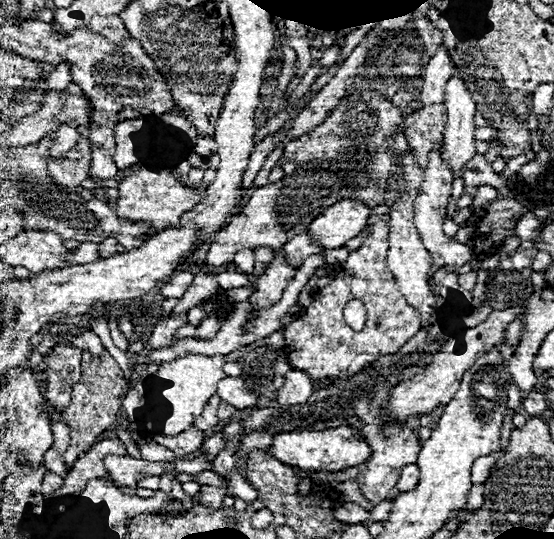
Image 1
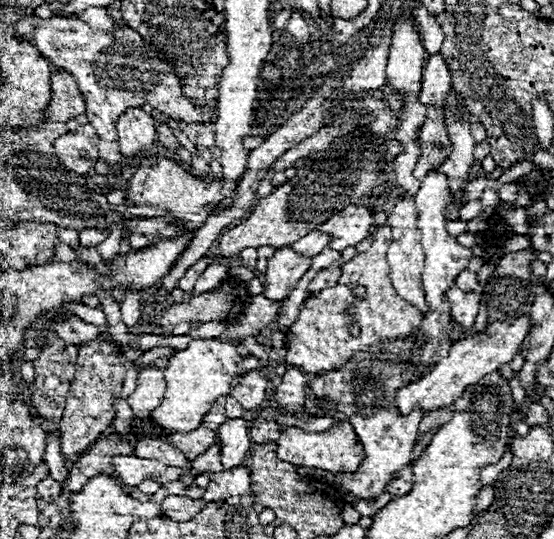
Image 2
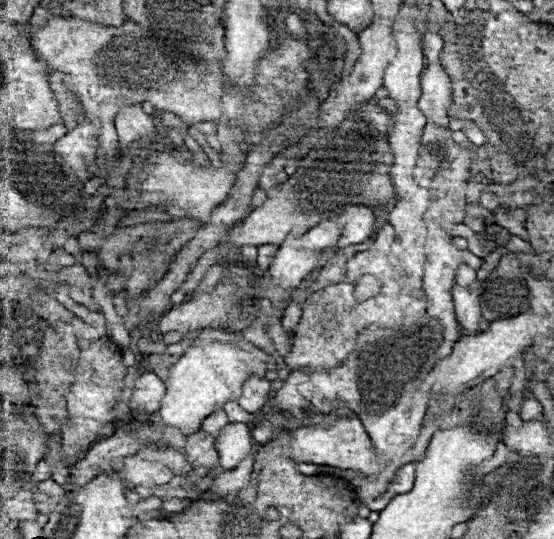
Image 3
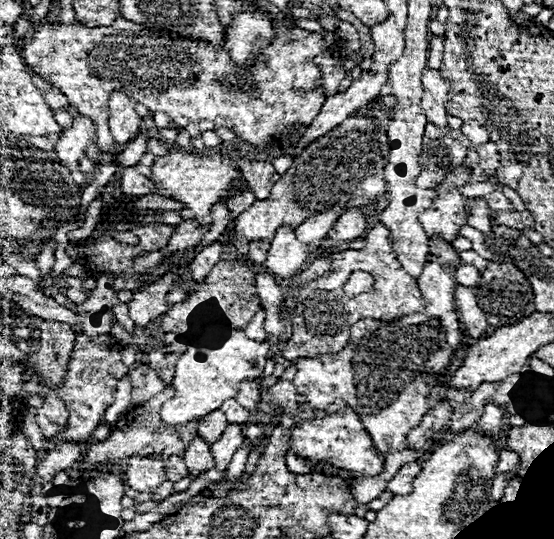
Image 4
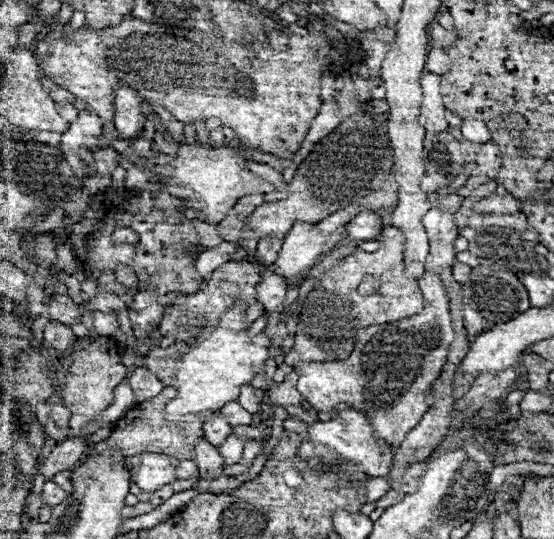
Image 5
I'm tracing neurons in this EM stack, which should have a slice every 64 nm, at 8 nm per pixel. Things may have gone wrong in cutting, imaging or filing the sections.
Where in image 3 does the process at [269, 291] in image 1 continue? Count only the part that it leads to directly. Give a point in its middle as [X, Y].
[291, 268]

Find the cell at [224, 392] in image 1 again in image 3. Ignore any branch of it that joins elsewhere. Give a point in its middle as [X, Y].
[255, 393]

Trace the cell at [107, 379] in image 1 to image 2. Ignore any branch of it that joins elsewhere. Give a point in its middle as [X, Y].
[100, 377]

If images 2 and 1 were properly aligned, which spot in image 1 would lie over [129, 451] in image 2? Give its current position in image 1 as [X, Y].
[128, 450]

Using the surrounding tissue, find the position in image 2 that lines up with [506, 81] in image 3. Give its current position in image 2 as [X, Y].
[506, 75]

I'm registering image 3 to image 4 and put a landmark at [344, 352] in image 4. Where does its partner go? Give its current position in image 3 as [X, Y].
[349, 359]

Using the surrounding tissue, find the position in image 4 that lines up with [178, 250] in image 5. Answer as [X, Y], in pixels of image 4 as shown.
[176, 251]

